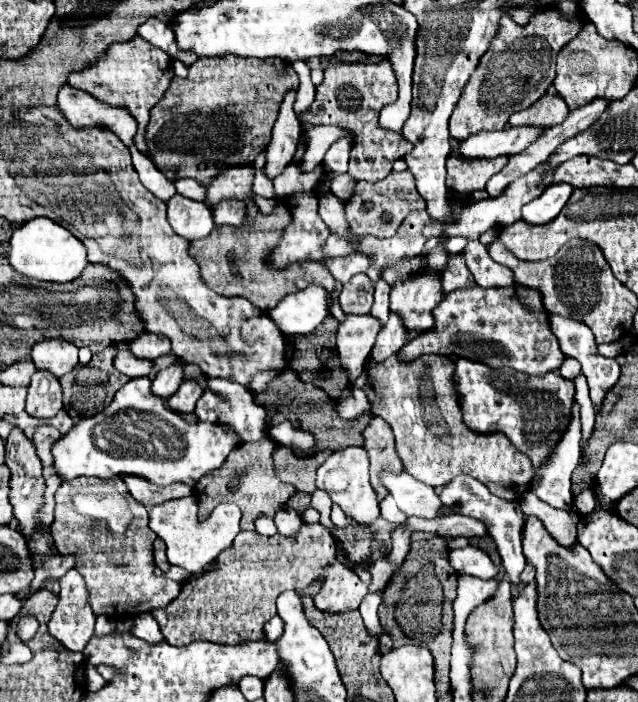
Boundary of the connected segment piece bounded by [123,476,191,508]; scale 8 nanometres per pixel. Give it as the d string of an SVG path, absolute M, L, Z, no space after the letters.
M123 476L123 482L125 482L129 494L147 508L151 508L153 504L161 504L165 500L171 500L171 498L183 498L183 496L191 494L191 486L181 484L181 482L169 484L165 488L149 482L147 478L141 478L141 476Z

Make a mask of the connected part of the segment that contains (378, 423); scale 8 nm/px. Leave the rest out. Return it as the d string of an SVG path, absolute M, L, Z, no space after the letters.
M373 418L369 422L369 426L365 428L363 436L365 436L363 446L367 448L369 460L371 460L373 488L377 488L377 498L381 500L387 492L385 492L385 488L381 488L381 484L377 484L377 472L379 470L393 470L393 472L403 470L401 458L397 456L397 450L395 450L393 428L389 424L385 424L383 418Z

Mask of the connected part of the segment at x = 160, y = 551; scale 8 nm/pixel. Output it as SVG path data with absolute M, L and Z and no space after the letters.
M161 538L155 540L155 564L157 564L163 572L169 570L169 560L167 560L167 556L165 556L165 542L163 542Z

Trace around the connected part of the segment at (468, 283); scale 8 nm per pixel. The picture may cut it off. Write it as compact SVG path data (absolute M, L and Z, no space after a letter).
M453 256L453 260L449 260L449 268L445 270L443 276L443 288L445 292L453 292L457 288L473 288L475 280L471 276L471 272L467 270L465 262L461 256Z

